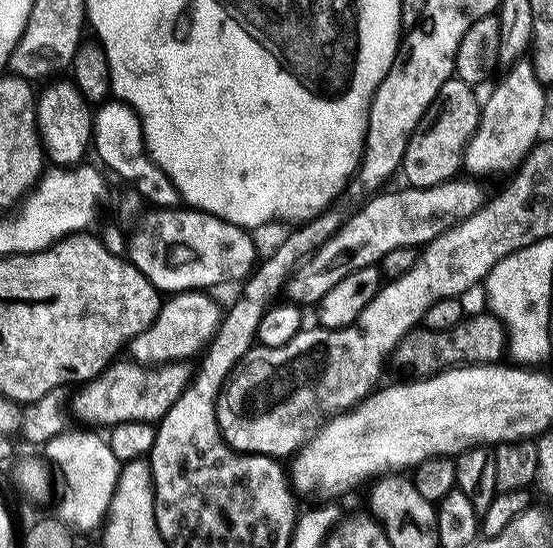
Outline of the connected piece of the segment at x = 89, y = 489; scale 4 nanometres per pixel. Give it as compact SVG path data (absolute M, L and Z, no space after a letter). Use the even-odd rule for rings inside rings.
M89 429L81 430L85 431L64 431L43 445L44 458L55 467L59 466L69 487L65 502L57 512L58 518L76 530L98 528L104 522L122 468L120 459L115 457L104 436L99 437Z

